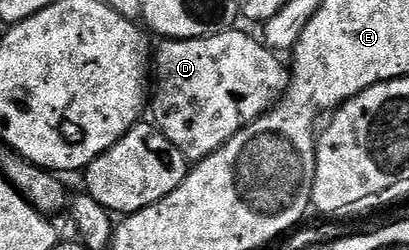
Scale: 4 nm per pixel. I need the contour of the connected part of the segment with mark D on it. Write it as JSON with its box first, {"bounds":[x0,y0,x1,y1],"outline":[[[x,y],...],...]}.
{"bounds":[152,31,290,162],"outline":[[[238,31],[221,32],[195,40],[166,38],[153,53],[156,79],[152,84],[152,123],[162,131],[164,138],[168,138],[168,142],[172,142],[172,146],[176,146],[176,150],[180,150],[180,154],[186,156],[187,161],[197,162],[220,150],[220,146],[228,143],[241,128],[256,122],[279,103],[290,85],[287,65],[282,65],[283,57],[267,48],[257,35],[249,36]]]}

